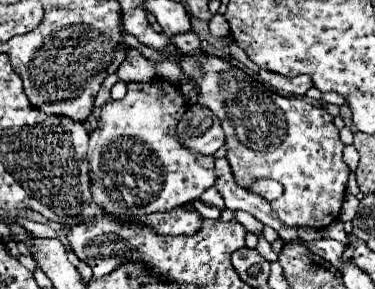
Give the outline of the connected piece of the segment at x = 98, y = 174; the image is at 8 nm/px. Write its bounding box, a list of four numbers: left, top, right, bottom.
[88,81,214,217]

